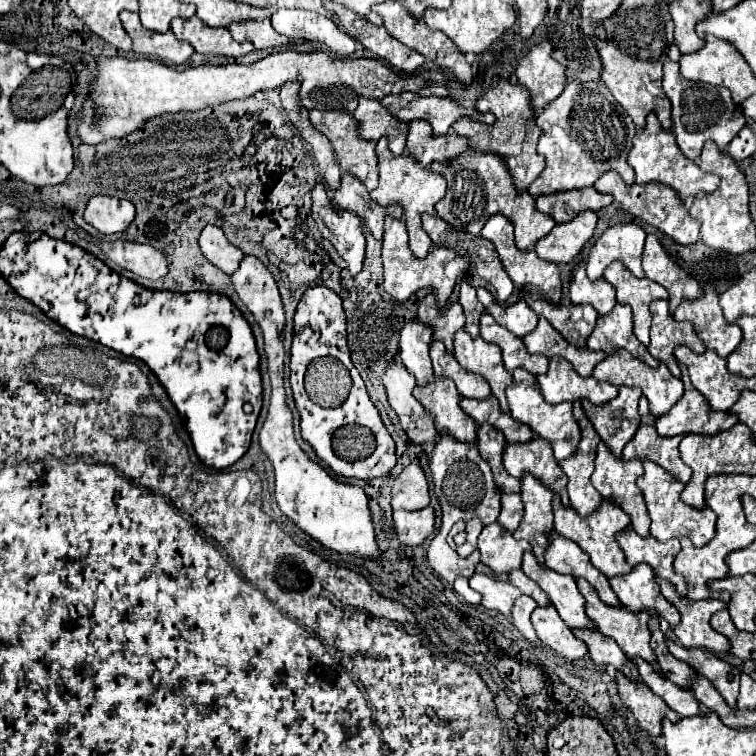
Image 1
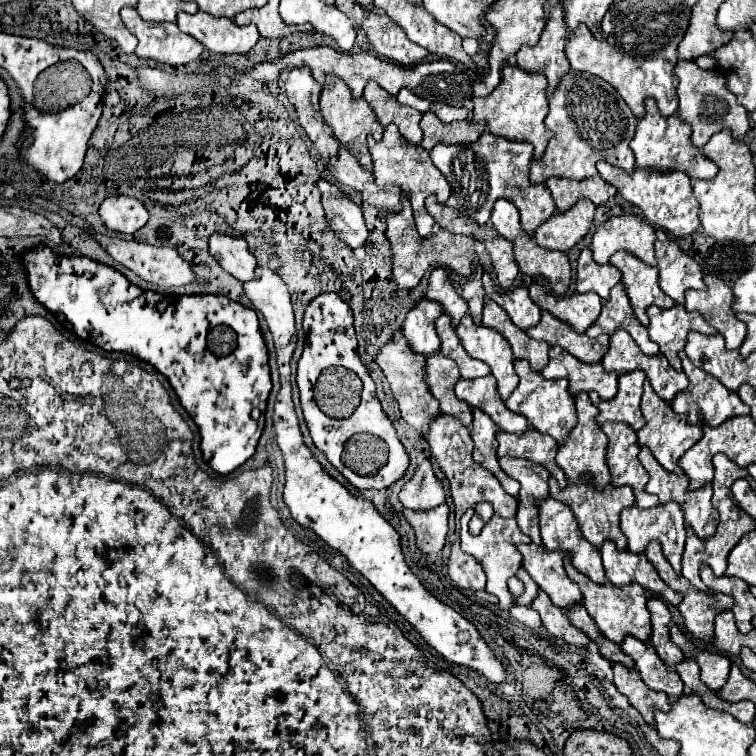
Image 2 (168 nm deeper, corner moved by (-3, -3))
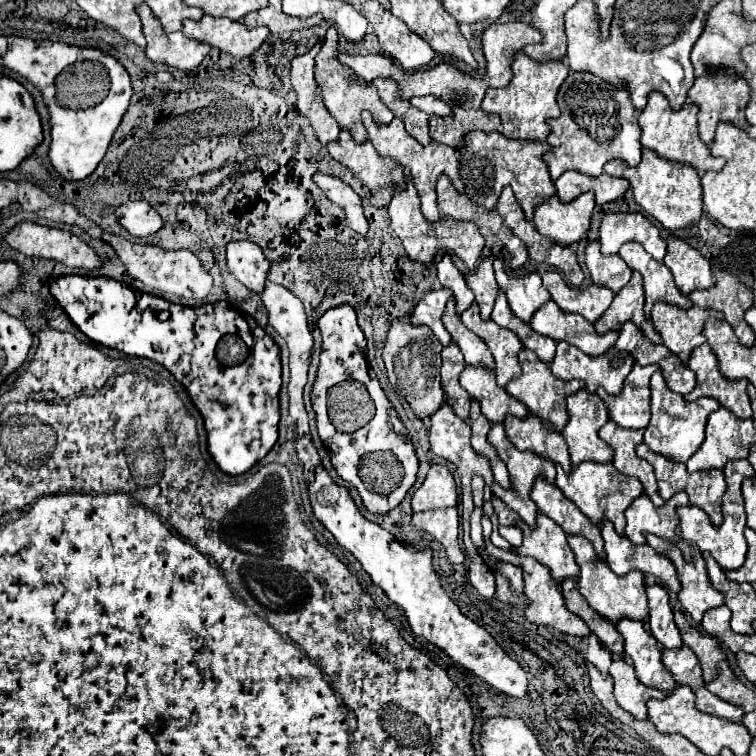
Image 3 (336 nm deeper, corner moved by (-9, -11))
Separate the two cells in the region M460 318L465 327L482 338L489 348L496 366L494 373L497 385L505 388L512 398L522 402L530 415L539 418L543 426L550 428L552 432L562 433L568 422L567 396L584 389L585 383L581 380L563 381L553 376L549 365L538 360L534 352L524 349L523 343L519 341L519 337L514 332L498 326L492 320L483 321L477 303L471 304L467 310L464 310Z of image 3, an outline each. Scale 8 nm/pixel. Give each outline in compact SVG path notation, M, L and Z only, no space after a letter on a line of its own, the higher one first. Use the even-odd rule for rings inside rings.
M477 303L464 310L460 318L465 327L482 338L489 348L496 366L494 373L497 385L506 388L514 377L519 377L522 373L518 354L524 349L523 343L511 330L498 326L492 320L483 321Z
M521 349L518 360L522 373L519 377L514 377L510 384L507 384L505 391L515 400L522 402L529 410L530 415L539 418L543 426L550 428L552 432L562 433L568 422L567 396L584 389L585 383L581 380L563 381L556 378L549 369L549 365L538 360L538 356L529 350Z

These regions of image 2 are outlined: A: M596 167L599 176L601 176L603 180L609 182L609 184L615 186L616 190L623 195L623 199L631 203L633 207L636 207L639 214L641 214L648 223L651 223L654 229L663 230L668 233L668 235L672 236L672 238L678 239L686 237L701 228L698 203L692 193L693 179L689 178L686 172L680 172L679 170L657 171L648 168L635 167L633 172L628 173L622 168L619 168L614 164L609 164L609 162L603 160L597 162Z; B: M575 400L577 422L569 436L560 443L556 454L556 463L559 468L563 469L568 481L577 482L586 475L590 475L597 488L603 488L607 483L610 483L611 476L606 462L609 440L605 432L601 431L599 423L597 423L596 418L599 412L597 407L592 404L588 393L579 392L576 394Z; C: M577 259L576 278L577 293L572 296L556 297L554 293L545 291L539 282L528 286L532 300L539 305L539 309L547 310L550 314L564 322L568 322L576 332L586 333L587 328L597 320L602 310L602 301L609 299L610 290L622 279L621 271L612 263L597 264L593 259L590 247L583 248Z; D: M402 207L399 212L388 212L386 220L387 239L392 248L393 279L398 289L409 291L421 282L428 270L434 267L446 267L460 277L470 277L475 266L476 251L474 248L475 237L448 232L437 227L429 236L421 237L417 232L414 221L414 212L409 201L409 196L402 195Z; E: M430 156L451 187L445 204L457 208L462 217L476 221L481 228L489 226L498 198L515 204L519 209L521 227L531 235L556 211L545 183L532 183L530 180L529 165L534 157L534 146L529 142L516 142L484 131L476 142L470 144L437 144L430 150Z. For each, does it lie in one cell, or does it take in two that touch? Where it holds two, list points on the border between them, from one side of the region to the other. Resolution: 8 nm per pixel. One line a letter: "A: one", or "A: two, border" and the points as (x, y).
A: one
B: one
C: two, border (577, 293), (592, 290), (602, 300)
D: one
E: one

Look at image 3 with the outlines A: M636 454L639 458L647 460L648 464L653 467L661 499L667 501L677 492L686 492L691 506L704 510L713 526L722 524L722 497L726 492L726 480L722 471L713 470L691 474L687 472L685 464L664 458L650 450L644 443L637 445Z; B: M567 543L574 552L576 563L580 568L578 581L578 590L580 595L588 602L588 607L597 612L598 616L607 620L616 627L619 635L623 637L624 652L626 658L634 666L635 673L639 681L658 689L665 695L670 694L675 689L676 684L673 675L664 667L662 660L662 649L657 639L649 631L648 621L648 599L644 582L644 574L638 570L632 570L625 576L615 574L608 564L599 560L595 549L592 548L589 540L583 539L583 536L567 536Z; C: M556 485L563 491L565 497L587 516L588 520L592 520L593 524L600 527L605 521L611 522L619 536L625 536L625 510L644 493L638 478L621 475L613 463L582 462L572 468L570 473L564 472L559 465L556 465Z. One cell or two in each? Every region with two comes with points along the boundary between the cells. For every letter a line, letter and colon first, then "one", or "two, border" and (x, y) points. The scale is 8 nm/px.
A: one
B: two, border (646, 623), (624, 618), (616, 626)
C: one

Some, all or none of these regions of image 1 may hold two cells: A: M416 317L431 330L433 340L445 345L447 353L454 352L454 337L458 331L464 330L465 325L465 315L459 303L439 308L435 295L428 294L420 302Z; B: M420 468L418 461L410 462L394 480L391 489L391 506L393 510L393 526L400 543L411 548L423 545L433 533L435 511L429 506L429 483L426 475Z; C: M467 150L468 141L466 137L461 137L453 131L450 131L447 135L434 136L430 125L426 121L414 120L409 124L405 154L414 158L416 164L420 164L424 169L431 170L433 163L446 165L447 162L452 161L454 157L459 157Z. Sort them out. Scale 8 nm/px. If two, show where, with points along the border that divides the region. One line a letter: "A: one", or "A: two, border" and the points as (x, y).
A: one
B: two, border (428, 506), (415, 510), (393, 510)
C: one

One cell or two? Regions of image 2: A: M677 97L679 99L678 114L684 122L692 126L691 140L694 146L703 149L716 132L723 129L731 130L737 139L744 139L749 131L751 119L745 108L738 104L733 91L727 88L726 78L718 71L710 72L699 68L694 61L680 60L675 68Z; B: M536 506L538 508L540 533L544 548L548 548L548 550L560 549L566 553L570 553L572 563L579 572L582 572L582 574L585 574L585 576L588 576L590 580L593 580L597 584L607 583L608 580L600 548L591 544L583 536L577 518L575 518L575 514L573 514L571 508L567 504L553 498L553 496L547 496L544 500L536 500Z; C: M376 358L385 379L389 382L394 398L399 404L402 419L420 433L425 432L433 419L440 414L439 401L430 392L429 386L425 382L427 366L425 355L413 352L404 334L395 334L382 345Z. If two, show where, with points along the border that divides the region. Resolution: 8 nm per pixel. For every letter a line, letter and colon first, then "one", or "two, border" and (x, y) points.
A: one
B: one
C: one

